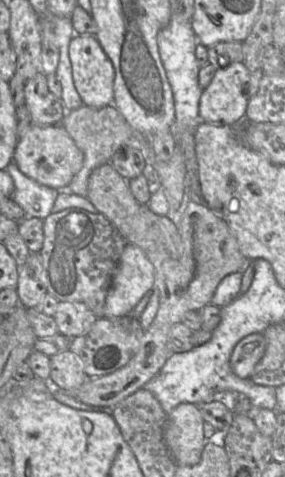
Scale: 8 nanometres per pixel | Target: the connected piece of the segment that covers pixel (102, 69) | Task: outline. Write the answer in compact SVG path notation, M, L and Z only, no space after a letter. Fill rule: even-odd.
M75 34L68 52L74 85L83 104L93 108L112 104L114 68L94 34Z

